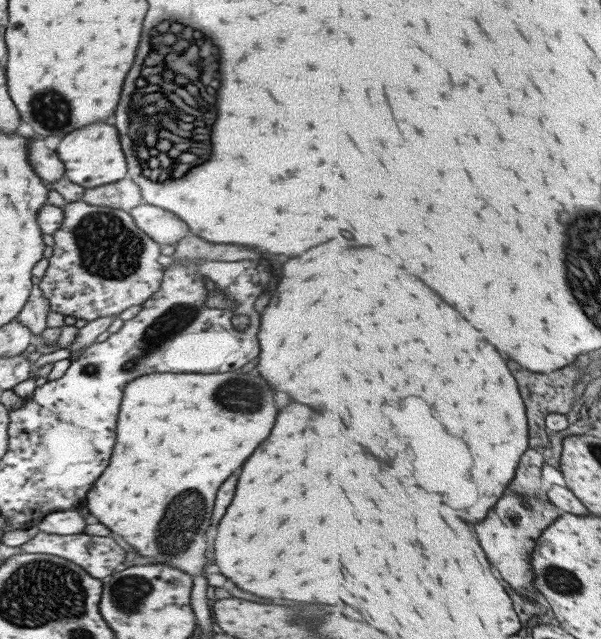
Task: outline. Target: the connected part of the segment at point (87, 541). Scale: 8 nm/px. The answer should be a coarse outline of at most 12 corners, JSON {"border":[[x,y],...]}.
{"border":[[37,532],[25,553],[59,557],[101,579],[123,563],[111,537]]}

